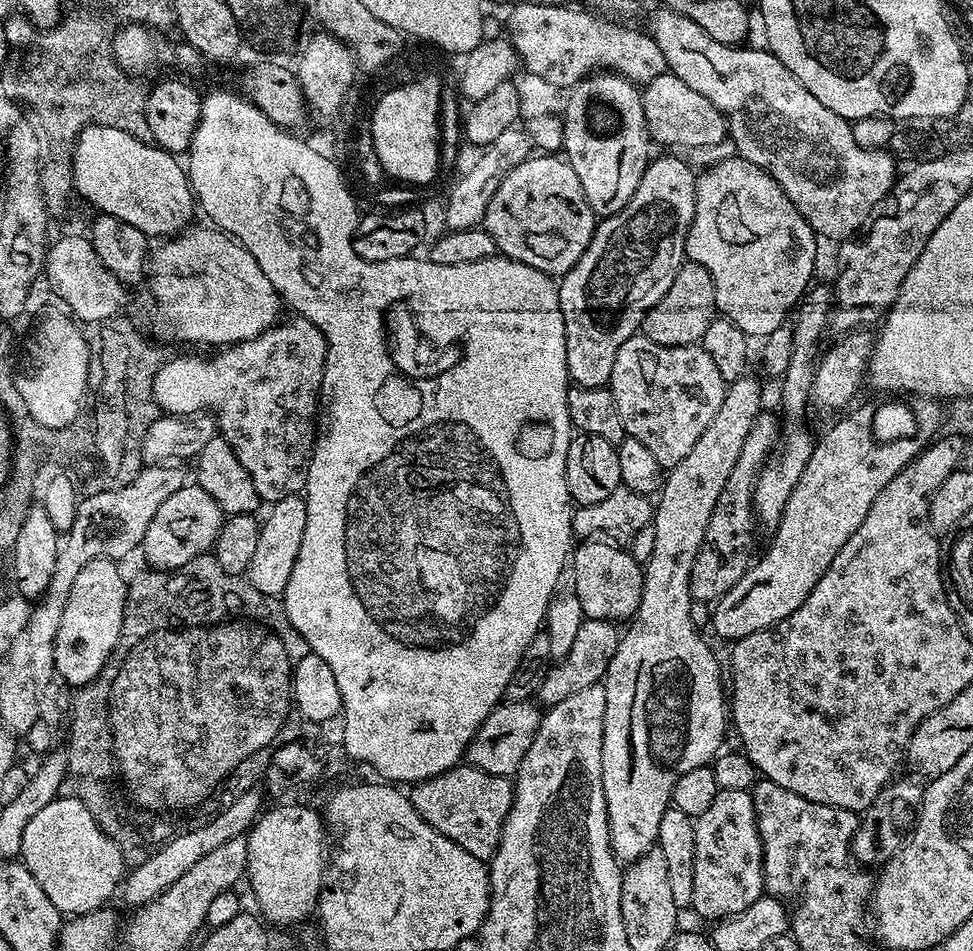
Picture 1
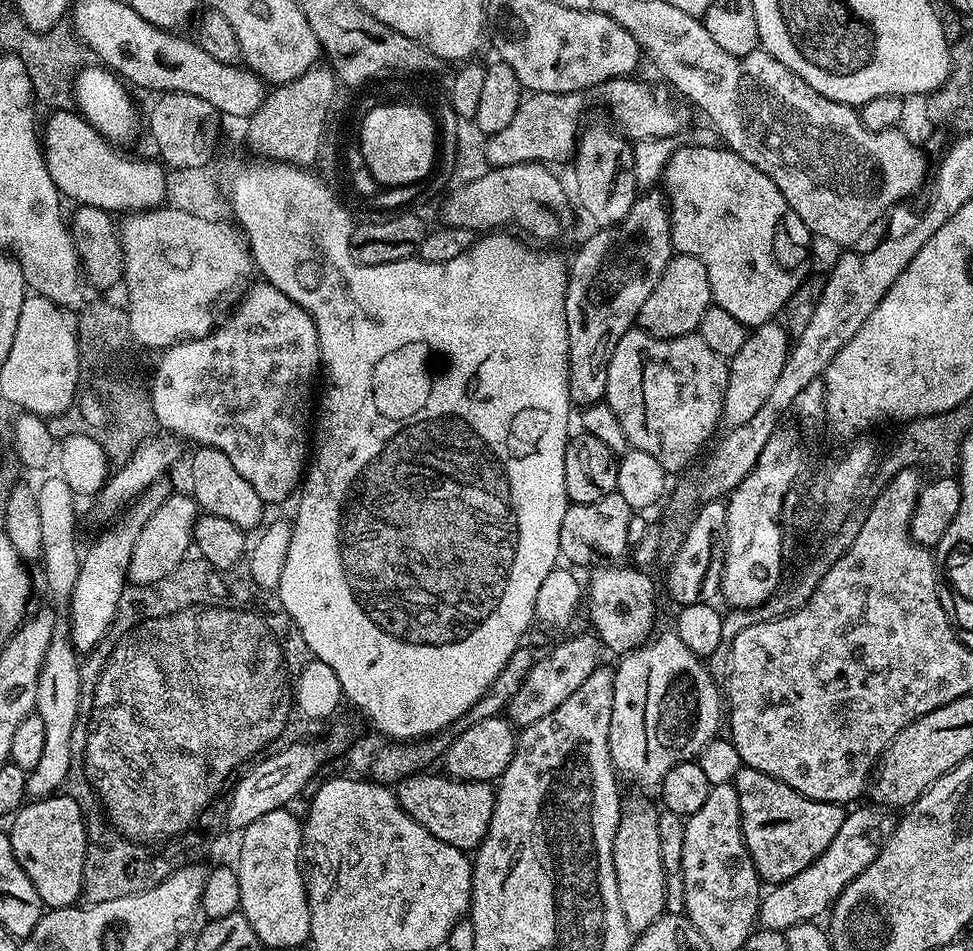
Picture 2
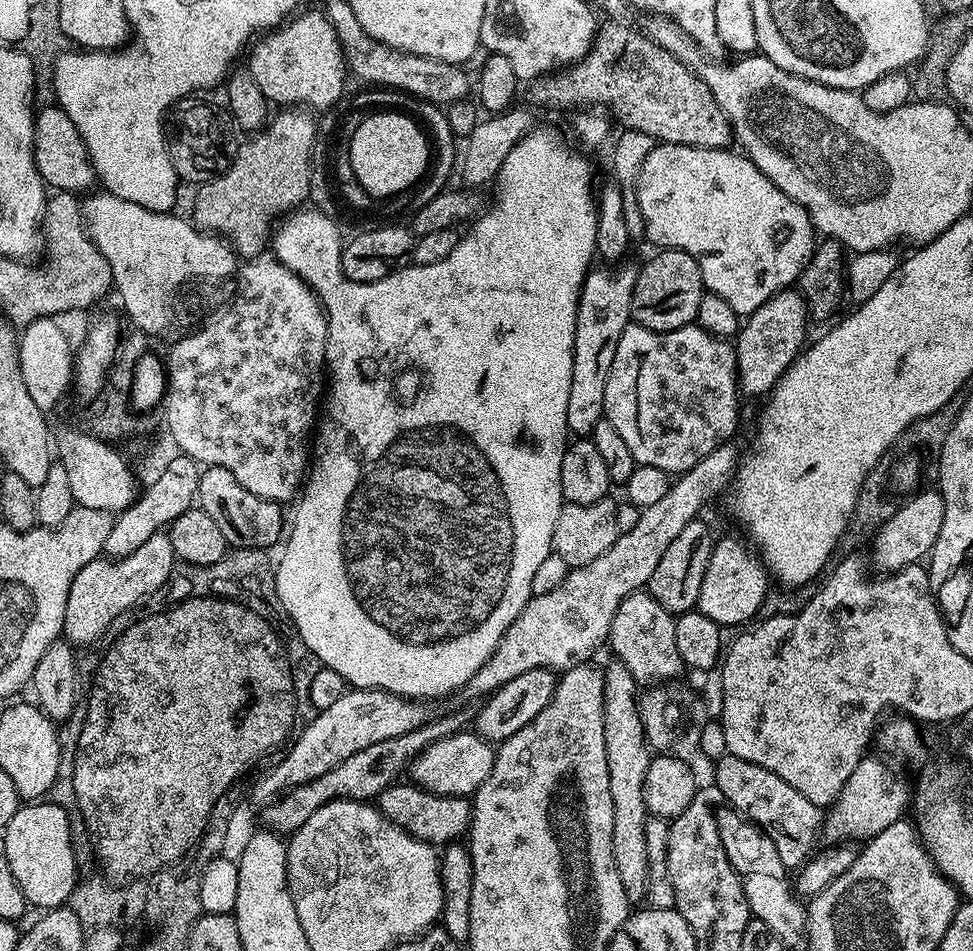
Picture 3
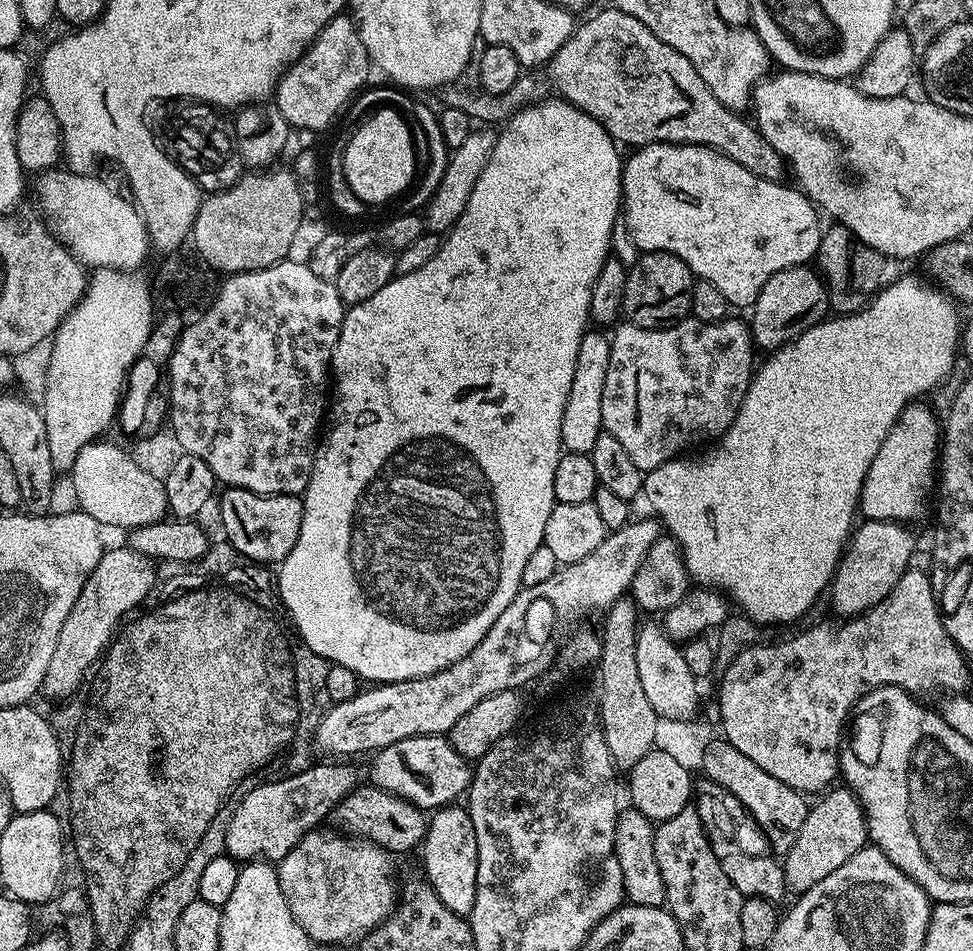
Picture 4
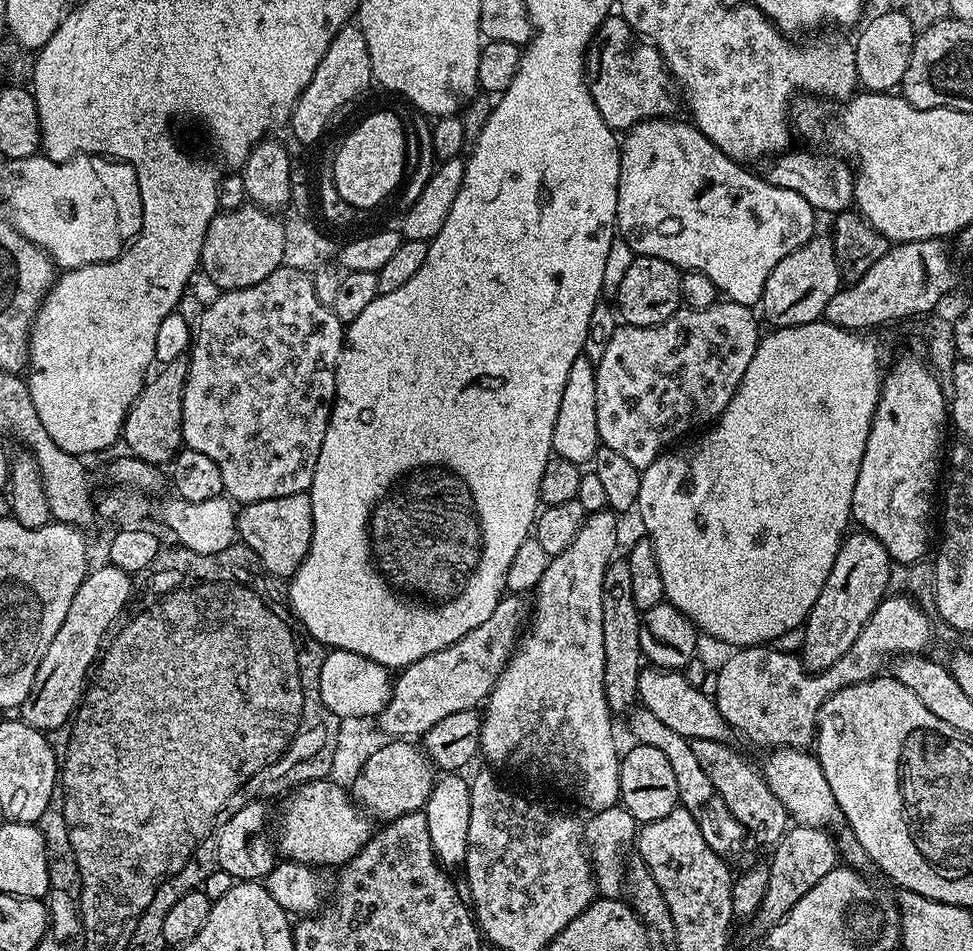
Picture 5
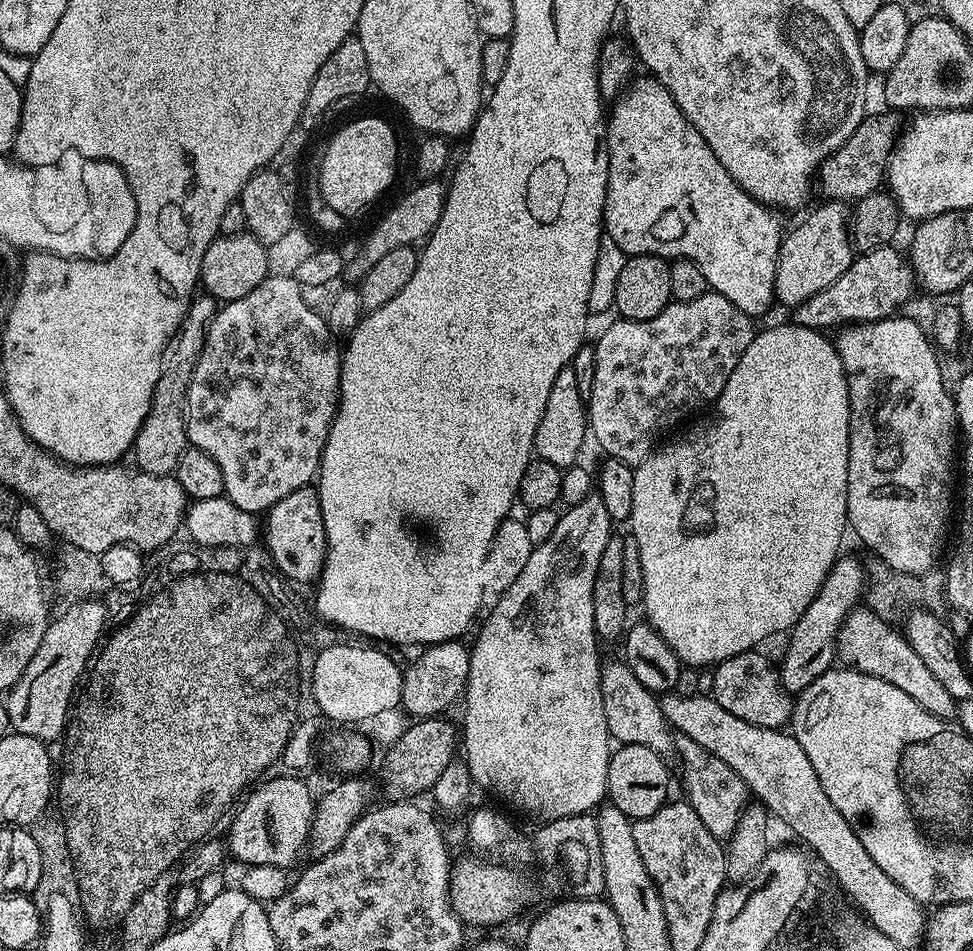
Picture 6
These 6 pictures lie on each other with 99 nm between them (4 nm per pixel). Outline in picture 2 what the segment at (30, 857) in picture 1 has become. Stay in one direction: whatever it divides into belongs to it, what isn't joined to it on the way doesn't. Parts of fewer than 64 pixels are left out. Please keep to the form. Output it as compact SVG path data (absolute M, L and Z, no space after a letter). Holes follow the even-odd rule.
M57 794L25 803L11 817L10 839L18 866L34 882L34 890L49 909L71 908L81 899L83 864L87 854L88 834L83 810L74 798Z

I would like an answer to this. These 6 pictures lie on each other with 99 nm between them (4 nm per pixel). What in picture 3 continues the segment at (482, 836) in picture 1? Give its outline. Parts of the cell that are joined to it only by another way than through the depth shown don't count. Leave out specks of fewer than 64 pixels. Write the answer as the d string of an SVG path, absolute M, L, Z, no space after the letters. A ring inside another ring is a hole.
M397 782L382 790L378 807L384 817L394 822L394 826L433 846L447 846L459 841L472 822L472 805L465 797L439 796L411 782Z

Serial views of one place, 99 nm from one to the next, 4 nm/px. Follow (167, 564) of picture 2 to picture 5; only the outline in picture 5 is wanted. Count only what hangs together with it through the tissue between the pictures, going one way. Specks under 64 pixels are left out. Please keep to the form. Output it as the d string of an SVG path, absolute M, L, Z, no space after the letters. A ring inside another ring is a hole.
M109 563L89 571L84 577L82 586L78 586L78 594L74 594L74 602L70 602L70 610L66 610L66 622L62 622L58 634L54 634L54 642L50 642L50 650L46 650L34 674L30 694L26 694L19 706L19 719L45 734L52 734L55 728L67 725L80 706L90 669L97 663L106 637L113 631L121 610L133 599L132 580L129 573Z

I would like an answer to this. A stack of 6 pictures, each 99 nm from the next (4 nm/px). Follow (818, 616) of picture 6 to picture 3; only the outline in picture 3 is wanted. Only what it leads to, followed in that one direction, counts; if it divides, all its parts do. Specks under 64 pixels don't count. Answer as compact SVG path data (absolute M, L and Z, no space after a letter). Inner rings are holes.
M939 491L919 492L909 495L905 499L909 500L885 524L883 521L871 537L872 544L876 547L872 552L872 560L880 567L881 573L896 572L908 564L920 564L923 556L927 552L929 555L935 549L936 541L941 539L944 531L942 514L946 514L946 506Z

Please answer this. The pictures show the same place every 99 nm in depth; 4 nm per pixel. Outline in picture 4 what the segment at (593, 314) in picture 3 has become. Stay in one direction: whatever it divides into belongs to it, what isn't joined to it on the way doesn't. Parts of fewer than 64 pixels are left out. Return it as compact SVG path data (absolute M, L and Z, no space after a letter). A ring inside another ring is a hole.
M585 331L582 342L578 346L578 362L574 362L574 382L570 382L570 394L564 397L566 410L562 412L562 442L564 452L590 454L594 450L594 442L598 442L600 433L604 431L602 422L602 390L606 386L606 370L610 370L611 339L603 336L603 331Z

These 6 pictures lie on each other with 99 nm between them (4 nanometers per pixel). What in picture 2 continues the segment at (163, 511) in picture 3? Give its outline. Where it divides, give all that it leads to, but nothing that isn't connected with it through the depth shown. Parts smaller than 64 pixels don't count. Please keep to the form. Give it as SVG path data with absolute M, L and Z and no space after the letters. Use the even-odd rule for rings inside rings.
M164 478L155 480L148 487L148 491L119 517L121 520L117 522L116 528L104 533L88 549L83 549L78 570L78 586L74 586L72 591L72 611L70 613L72 645L76 648L77 653L87 654L94 651L116 624L114 623L116 611L122 608L124 590L129 583L128 563L134 546L138 542L138 534L142 534L142 526L150 522L150 514L154 514L154 510L158 510L158 506L162 506L162 502L168 500L170 495L168 482Z

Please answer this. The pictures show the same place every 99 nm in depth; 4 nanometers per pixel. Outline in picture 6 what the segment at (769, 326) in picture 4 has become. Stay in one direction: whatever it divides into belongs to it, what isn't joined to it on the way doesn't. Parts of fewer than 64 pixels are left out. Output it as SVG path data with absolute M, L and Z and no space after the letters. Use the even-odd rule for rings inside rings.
M828 200L823 202L813 210L812 216L808 216L792 233L785 235L780 242L780 257L776 263L776 295L775 299L780 300L789 306L802 304L814 298L814 294L818 294L822 290L826 290L826 286L830 286L830 282L838 282L838 278L842 278L842 274L846 274L846 270L852 264L854 259L854 236L850 231L850 208L843 200Z

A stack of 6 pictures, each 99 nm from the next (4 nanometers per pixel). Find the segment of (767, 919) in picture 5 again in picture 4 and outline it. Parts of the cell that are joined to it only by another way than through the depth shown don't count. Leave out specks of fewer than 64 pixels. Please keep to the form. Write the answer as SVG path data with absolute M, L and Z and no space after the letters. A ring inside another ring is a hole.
M839 787L825 791L817 799L821 800L809 807L806 822L802 822L798 838L794 838L794 846L783 857L784 882L789 893L799 894L818 886L822 878L834 874L838 866L850 862L850 858L854 858L854 854L858 854L858 850L869 843L868 819L864 817L864 807L851 788Z

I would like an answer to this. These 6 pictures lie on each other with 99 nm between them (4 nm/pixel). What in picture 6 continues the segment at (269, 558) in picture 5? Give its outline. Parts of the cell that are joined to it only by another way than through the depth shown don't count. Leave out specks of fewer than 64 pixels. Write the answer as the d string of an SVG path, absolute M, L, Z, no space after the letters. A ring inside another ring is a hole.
M309 486L294 490L294 494L286 494L282 502L268 509L266 519L268 521L264 520L262 524L262 540L275 571L285 581L297 580L300 584L319 581L324 573L324 559L328 557L328 539L319 491Z

